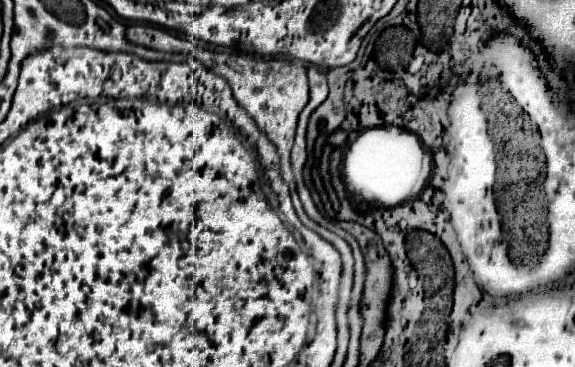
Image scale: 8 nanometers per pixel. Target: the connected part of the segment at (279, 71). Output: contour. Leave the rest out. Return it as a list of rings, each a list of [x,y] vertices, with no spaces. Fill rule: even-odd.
[[[201,50],[201,64],[211,70],[213,74],[227,78],[233,98],[237,104],[253,118],[257,128],[273,142],[281,159],[281,176],[287,182],[291,190],[291,198],[297,196],[295,180],[291,174],[291,142],[297,126],[297,116],[303,110],[303,106],[309,100],[309,86],[307,86],[307,70],[303,62],[291,62],[291,60],[263,60],[263,58],[247,58],[233,52],[203,52]],[[279,110],[281,116],[279,116]]]

